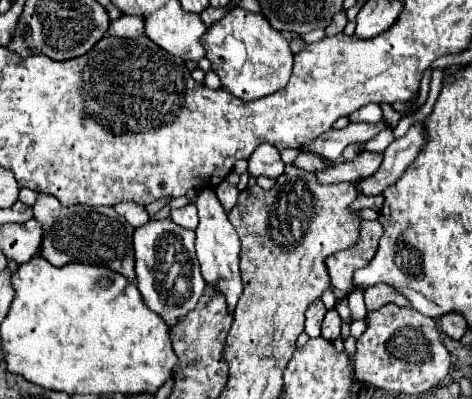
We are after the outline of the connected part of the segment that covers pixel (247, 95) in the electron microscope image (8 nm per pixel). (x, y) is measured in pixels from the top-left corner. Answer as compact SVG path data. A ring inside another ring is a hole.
M241 7L231 9L221 21L213 23L201 37L201 45L207 51L211 69L219 75L223 87L243 101L261 99L277 93L289 83L293 53L289 41L275 31L261 13L251 13Z

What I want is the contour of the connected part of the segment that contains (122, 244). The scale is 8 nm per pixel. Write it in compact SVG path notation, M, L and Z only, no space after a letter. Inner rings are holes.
M39 195L33 205L33 217L41 223L45 243L41 243L39 255L57 267L69 263L85 263L109 267L129 281L135 281L135 255L133 255L133 227L115 213L113 207L65 207L51 195Z

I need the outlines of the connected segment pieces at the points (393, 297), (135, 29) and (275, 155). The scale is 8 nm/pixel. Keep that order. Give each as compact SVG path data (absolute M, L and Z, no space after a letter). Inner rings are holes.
M373 285L371 289L365 289L367 311L379 309L387 303L395 303L399 307L411 307L407 297L403 297L401 293L395 293L395 289L391 289L391 285Z
M121 15L119 19L111 21L111 27L109 27L109 35L115 35L115 37L135 39L135 37L141 37L143 33L145 33L143 19L133 17L133 15Z
M259 145L255 149L255 153L249 157L249 173L253 177L259 175L267 175L271 179L277 179L285 169L285 163L281 161L281 153L279 149L275 149L273 145Z

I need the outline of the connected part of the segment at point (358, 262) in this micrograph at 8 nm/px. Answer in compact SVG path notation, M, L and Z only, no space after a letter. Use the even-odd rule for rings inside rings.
M361 221L361 235L359 241L341 253L335 253L327 259L327 269L331 275L333 289L339 295L351 293L353 273L361 267L365 267L373 255L377 253L381 237L381 225L379 221Z

